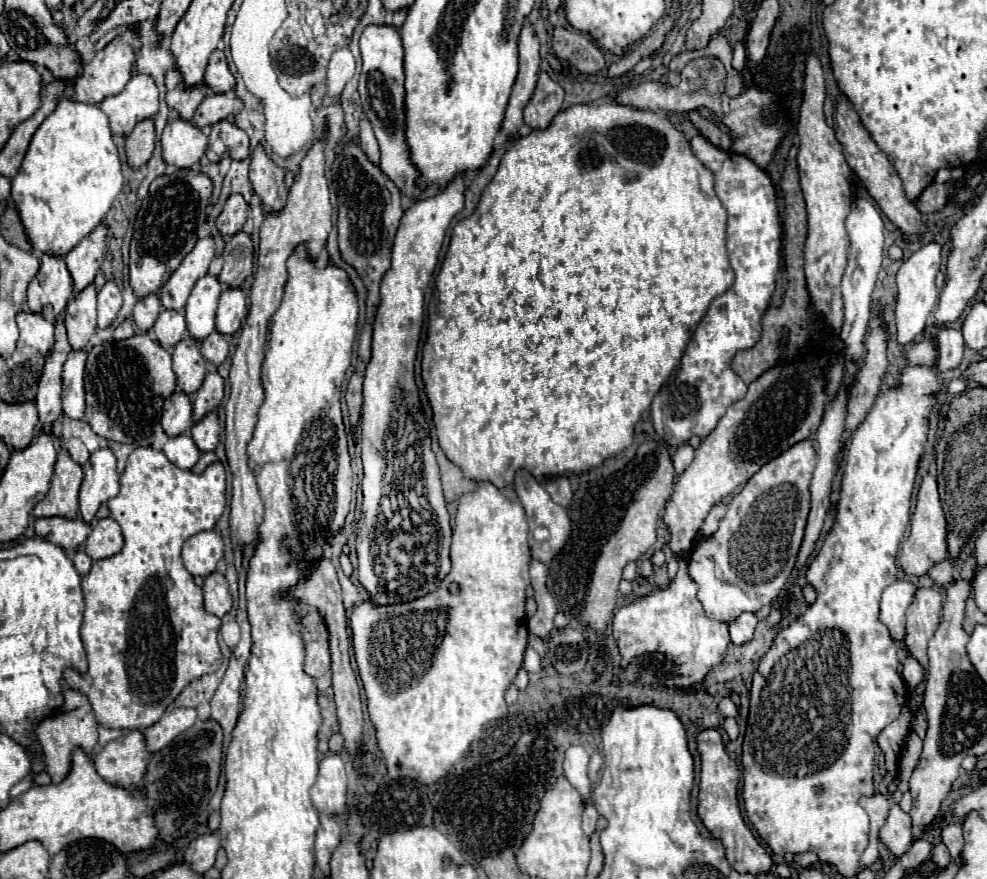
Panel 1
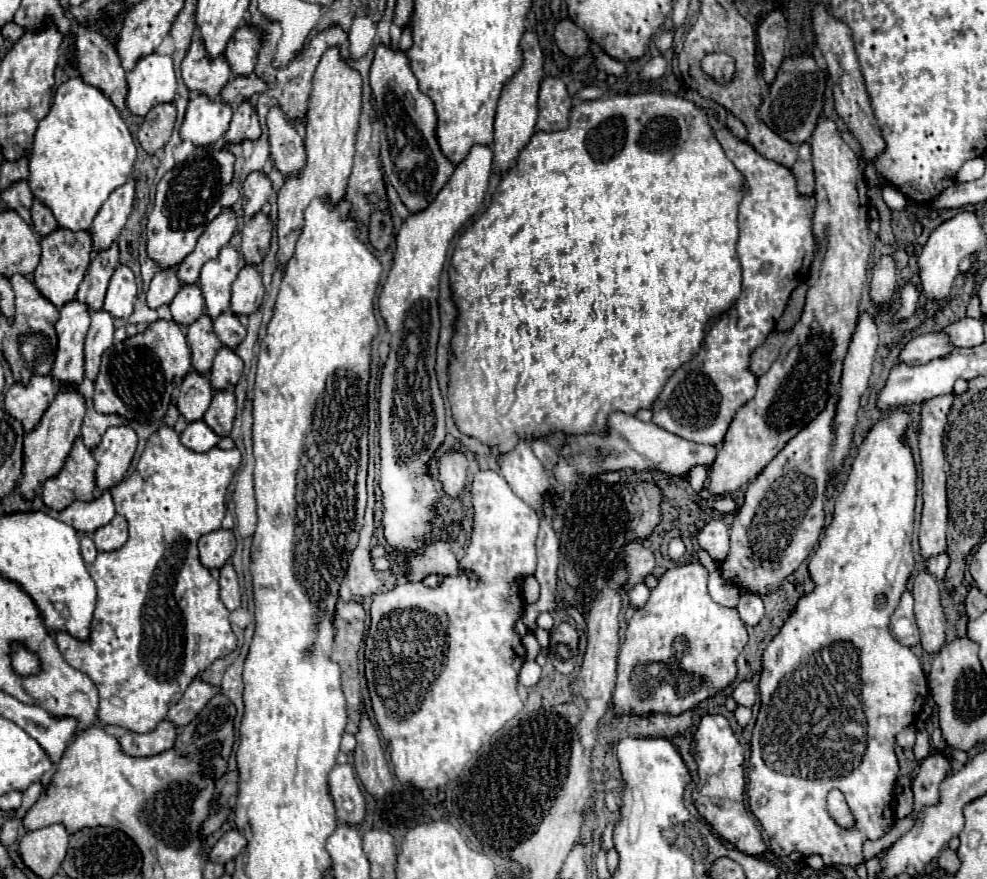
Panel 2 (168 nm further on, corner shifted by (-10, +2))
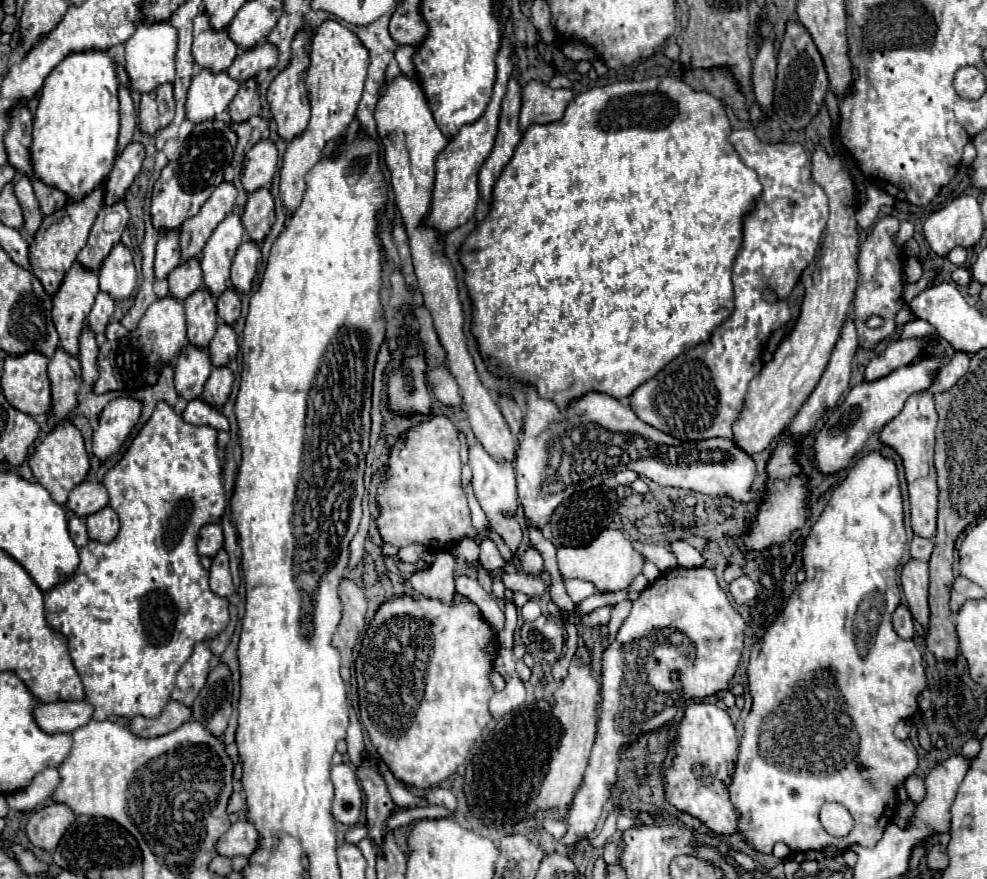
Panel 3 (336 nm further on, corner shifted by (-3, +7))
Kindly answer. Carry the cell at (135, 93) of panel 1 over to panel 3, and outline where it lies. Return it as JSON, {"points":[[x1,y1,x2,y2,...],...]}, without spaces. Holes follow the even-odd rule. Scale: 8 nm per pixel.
{"points":[[154,23,136,27,136,33,126,41,126,73,130,77,130,89,138,93,150,93,162,83,174,81,174,55,176,55,176,29,170,23]]}

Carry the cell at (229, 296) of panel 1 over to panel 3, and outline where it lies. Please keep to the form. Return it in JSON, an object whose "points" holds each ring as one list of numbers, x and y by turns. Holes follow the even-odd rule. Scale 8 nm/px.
{"points":[[244,241,238,247,236,257,232,261,232,271,230,271,230,283,234,291,248,293,252,289,252,279,256,277,260,261,262,261,262,253,256,243]]}

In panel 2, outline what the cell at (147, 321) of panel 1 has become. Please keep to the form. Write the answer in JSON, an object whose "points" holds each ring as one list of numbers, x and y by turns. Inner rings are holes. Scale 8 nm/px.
{"points":[[175,266,157,270,153,280,151,280,149,292,147,292,149,308,159,308,161,304,169,304,179,288,181,288,181,282,177,278,177,268]]}

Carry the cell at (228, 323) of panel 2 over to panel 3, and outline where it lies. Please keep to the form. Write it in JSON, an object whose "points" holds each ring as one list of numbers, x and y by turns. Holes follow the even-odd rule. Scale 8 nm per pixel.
{"points":[[228,287,228,289,216,299,216,309,218,309,218,317,222,319,222,323,234,325,236,319,240,317,240,299,238,299,238,293]]}

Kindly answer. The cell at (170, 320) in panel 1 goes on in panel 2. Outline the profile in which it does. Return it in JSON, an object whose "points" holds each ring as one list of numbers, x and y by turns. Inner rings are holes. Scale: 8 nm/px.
{"points":[[181,284,181,290,171,300,171,314,183,326,189,326,197,316,205,314,205,298,199,284]]}

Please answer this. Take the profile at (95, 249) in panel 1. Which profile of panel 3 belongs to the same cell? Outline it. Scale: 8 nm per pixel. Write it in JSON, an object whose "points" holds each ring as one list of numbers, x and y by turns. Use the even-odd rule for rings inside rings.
{"points":[[130,143,116,159,112,173,106,179,106,191,104,191,104,205,118,203,118,199,124,199,124,193,132,185,134,177,140,173,144,159,144,147,140,143]]}

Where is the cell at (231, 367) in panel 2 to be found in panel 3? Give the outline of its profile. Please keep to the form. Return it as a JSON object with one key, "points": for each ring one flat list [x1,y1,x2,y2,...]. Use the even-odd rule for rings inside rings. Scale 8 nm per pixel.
{"points":[[220,323,210,347,208,347,208,355,210,361,214,363,214,367,226,367,230,361,236,359,238,353,238,341,236,341,236,333,230,325]]}

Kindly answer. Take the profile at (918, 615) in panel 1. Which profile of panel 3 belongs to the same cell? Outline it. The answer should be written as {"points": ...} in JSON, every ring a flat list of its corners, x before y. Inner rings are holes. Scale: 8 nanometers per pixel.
{"points":[[910,559,902,567,902,589,908,599,908,609,918,625,928,627,928,563]]}

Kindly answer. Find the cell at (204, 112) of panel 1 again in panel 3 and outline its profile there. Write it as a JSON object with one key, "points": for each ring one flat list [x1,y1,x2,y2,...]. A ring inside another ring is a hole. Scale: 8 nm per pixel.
{"points":[[262,43,262,45,256,45,254,49,250,49,250,51,240,53,226,73,232,79,238,79,242,83,250,77,256,77,260,71,272,69,276,65,278,65,276,47,272,47,270,43]]}

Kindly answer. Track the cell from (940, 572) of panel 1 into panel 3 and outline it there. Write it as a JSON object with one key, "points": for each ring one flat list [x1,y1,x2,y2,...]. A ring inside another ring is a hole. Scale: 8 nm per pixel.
{"points":[[914,535,914,539,910,541,910,555,912,555,912,559,928,561,932,551,934,551,934,541,932,539,922,539,922,537]]}

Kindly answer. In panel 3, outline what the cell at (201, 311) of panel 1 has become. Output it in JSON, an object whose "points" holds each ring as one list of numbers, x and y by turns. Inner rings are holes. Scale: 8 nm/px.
{"points":[[232,213,216,227,212,237,204,245,200,267,204,273,204,287,210,287,210,295,214,295,214,299,222,295,222,291,226,291,232,259,244,239,246,231,242,227,242,221,238,213]]}

